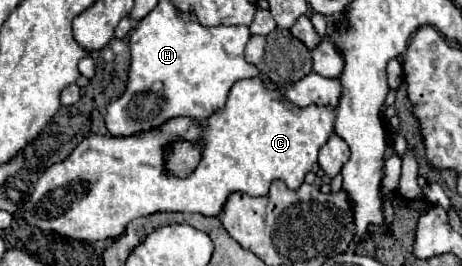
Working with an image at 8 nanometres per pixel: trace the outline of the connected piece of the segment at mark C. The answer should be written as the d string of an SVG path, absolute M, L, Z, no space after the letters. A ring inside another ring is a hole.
M262 78L238 80L228 94L226 106L202 122L196 122L194 118L170 118L170 122L164 122L158 130L146 130L142 134L88 136L64 162L50 166L40 176L22 216L28 224L38 226L40 230L52 230L62 236L88 242L118 238L118 234L126 230L128 222L154 212L196 212L202 216L220 216L228 196L234 192L266 196L274 180L282 180L290 190L298 190L304 176L318 162L318 150L334 132L334 118L336 112L332 106L294 106L280 92L278 84L266 86ZM170 142L194 142L204 146L196 170L192 170L186 178L176 178L164 168L164 150Z

